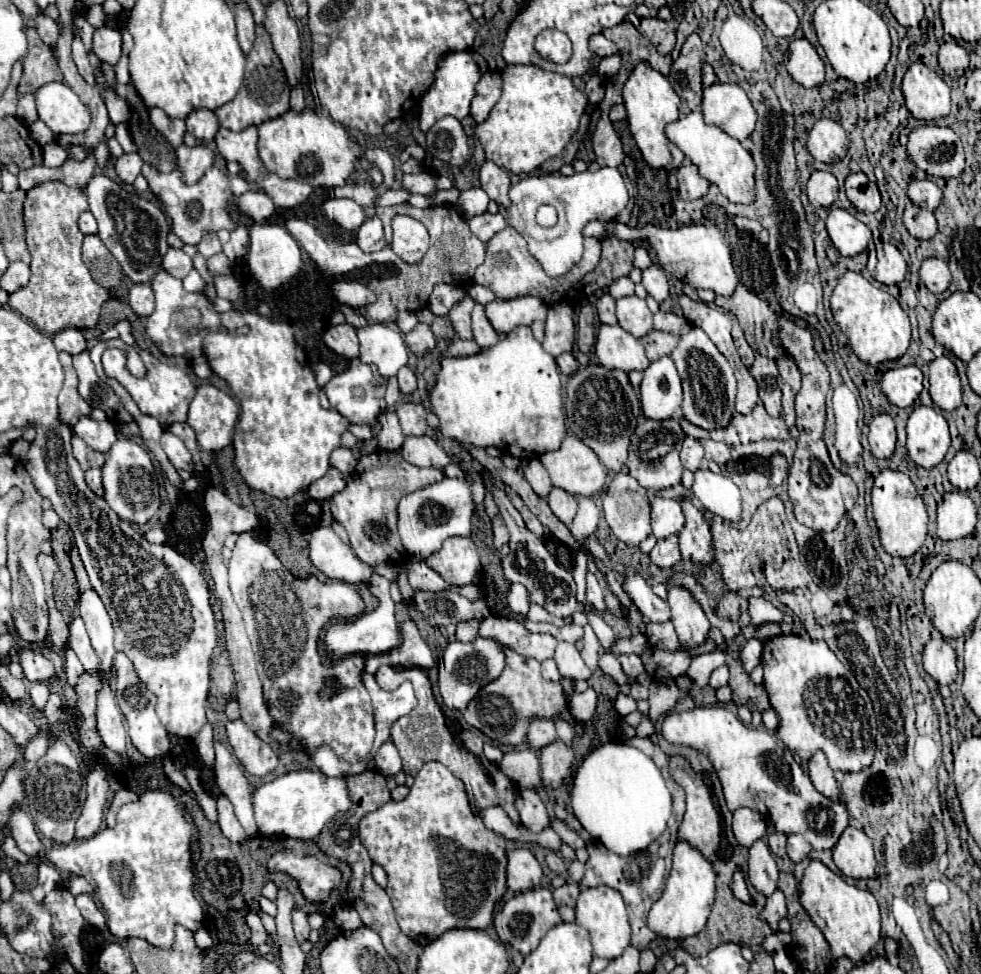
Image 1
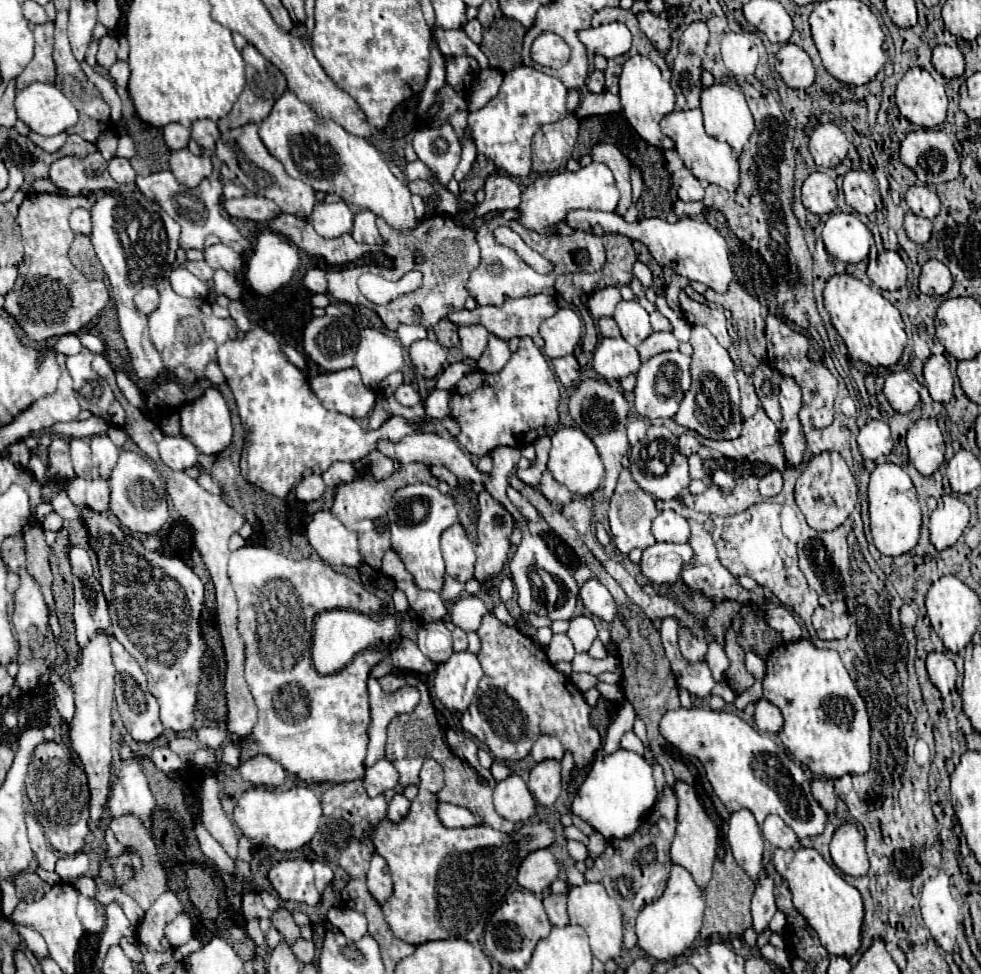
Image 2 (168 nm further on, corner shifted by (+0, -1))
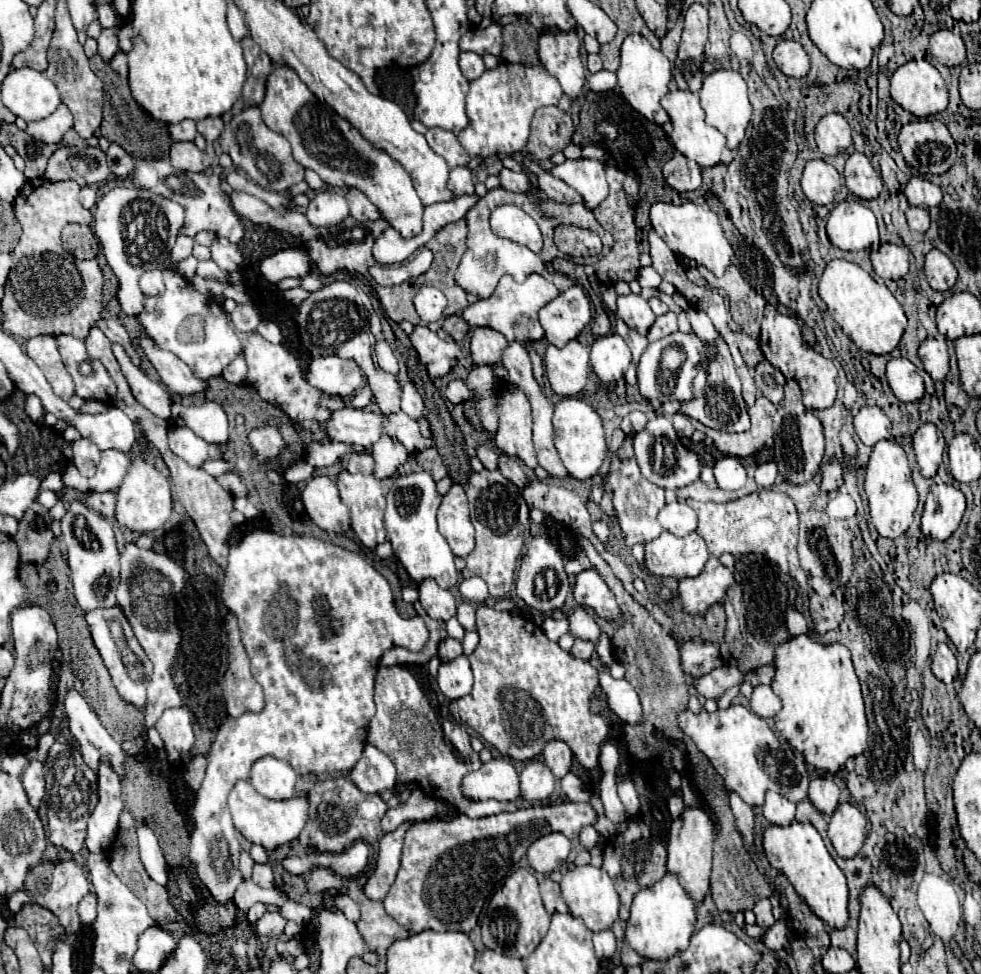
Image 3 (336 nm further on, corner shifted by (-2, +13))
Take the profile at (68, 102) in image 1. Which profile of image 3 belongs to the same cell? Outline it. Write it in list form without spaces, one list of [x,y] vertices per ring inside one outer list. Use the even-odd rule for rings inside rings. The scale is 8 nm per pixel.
[[[14,69],[2,81],[2,103],[24,121],[38,121],[62,103],[58,87],[40,71]]]

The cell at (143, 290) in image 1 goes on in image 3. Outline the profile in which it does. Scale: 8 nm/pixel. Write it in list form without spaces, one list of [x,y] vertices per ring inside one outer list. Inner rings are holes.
[[[154,269],[154,271],[146,271],[140,277],[140,289],[144,291],[144,295],[158,295],[164,289],[164,281],[162,281],[162,271]]]

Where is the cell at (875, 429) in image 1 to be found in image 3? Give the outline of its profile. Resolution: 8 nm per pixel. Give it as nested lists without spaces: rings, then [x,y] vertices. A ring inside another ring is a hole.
[[[862,407],[854,417],[854,429],[860,441],[868,447],[874,447],[882,439],[890,439],[890,419],[880,407]]]

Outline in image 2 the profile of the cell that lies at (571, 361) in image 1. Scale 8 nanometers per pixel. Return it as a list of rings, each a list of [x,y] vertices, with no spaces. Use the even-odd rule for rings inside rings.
[[[566,355],[566,357],[554,359],[552,365],[554,365],[554,371],[556,371],[560,383],[566,389],[572,389],[572,387],[576,387],[580,383],[582,371],[580,371],[580,365],[578,365],[578,361],[576,361],[574,355]]]

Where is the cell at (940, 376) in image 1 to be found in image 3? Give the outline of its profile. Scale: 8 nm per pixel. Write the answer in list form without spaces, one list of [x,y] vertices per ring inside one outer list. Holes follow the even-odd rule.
[[[926,339],[920,349],[918,355],[924,363],[926,373],[934,379],[934,381],[944,381],[948,375],[948,349],[946,343],[936,341],[936,339]]]

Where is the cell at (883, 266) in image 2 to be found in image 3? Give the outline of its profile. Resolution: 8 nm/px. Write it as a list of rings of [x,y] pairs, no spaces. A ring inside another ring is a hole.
[[[882,243],[870,253],[876,275],[882,279],[902,279],[908,273],[908,253],[892,243]]]

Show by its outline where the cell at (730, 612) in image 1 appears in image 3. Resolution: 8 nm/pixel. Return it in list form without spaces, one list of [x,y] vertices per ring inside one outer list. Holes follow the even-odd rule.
[[[722,603],[712,605],[706,615],[704,615],[704,626],[700,631],[700,637],[704,641],[718,643],[724,637],[724,627],[726,627],[726,615],[722,609]]]

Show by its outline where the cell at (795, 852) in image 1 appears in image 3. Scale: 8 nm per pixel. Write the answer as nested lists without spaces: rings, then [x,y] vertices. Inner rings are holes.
[[[768,791],[766,793],[766,803],[762,807],[762,813],[764,813],[764,817],[766,817],[768,823],[786,827],[786,825],[794,823],[796,805],[790,803],[786,797],[782,797],[782,795],[774,793],[774,791]]]

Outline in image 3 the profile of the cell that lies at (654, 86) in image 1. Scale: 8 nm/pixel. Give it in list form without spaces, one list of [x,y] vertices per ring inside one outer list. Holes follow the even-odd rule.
[[[632,33],[624,39],[620,50],[620,69],[616,71],[618,88],[621,95],[648,121],[664,125],[670,121],[668,113],[660,105],[660,97],[668,93],[668,85],[672,81],[672,65],[666,55],[654,49],[646,37]]]

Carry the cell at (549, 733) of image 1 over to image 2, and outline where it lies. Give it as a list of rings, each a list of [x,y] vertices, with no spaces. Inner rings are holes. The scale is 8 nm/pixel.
[[[542,735],[538,737],[538,741],[532,747],[532,757],[536,763],[546,761],[546,759],[554,759],[554,761],[562,761],[564,757],[564,747],[562,743],[552,737],[552,735]]]

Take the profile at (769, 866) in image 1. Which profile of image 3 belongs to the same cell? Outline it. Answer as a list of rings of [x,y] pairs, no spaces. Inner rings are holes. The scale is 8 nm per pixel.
[[[768,899],[756,901],[756,905],[754,905],[754,915],[756,915],[756,923],[762,925],[764,929],[770,929],[770,927],[776,923],[774,917],[772,917],[772,905],[770,905]]]

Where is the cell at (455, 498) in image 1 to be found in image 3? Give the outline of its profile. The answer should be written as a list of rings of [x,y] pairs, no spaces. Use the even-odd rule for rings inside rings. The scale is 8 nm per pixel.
[[[410,473],[396,477],[386,505],[386,531],[394,547],[394,555],[400,559],[410,577],[420,583],[422,579],[436,579],[444,589],[458,583],[458,571],[454,567],[454,555],[436,527],[436,511],[442,503],[442,495],[436,491],[436,481],[428,473]]]

